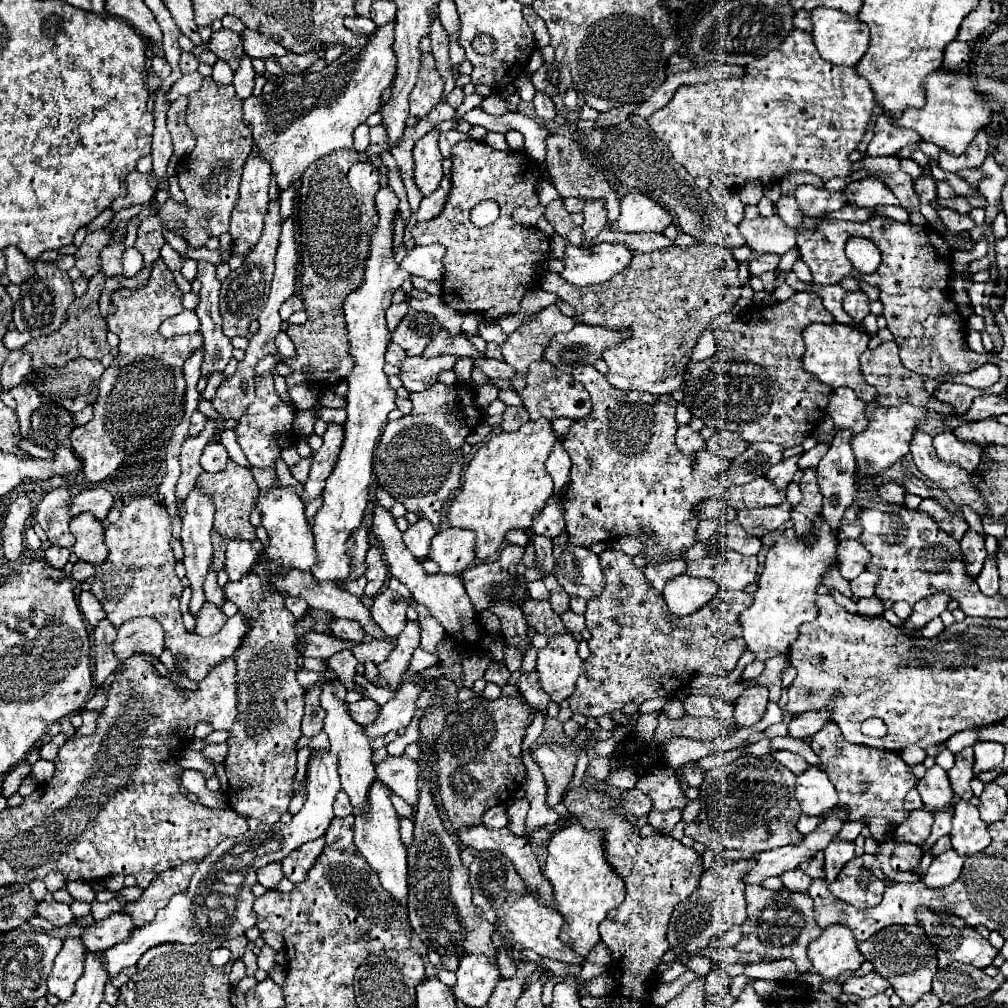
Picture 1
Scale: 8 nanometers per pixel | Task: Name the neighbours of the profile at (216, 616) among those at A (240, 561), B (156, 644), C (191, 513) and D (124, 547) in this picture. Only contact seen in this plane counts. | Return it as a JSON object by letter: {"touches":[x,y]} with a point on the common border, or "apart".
{"A":"apart","B":"apart","C":{"touches":[200,609]},"D":{"touches":[211,634]}}

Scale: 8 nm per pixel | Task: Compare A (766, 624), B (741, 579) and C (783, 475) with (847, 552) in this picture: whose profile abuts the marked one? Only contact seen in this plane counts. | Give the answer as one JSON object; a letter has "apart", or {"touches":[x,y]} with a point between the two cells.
{"A":{"touches":[836,552]},"B":"apart","C":"apart"}

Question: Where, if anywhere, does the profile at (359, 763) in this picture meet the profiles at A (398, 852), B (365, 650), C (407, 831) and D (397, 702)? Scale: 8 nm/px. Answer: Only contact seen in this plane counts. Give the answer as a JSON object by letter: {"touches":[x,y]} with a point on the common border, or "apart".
{"A":{"touches":[368,803]},"B":"apart","C":"apart","D":{"touches":[366,733]}}

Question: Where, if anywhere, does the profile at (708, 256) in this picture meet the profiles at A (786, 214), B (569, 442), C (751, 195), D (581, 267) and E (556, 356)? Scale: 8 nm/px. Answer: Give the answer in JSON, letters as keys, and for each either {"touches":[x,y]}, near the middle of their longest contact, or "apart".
{"A":"apart","B":{"touches":[633,390]},"C":"apart","D":{"touches":[598,283]},"E":{"touches":[608,328]}}

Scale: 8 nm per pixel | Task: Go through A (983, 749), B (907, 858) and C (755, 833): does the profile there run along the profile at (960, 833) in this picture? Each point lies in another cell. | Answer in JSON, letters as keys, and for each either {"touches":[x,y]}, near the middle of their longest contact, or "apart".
{"A":"apart","B":"apart","C":"apart"}

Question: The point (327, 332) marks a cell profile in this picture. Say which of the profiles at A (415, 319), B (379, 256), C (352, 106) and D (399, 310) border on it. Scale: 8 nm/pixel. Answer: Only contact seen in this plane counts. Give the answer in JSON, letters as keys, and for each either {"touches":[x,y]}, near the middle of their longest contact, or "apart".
{"A":"apart","B":{"touches":[359,286]},"C":{"touches":[323,156]},"D":"apart"}

